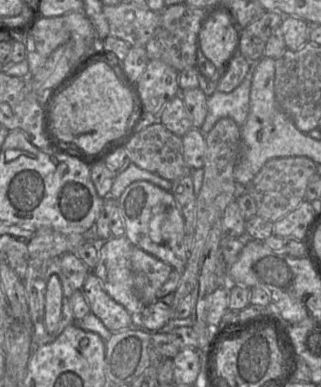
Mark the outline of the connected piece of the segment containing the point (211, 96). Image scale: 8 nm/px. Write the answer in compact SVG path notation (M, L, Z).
M252 68L244 81L231 92L213 91L207 94L208 113L201 127L206 134L221 118L230 118L238 126L246 121L250 108Z

